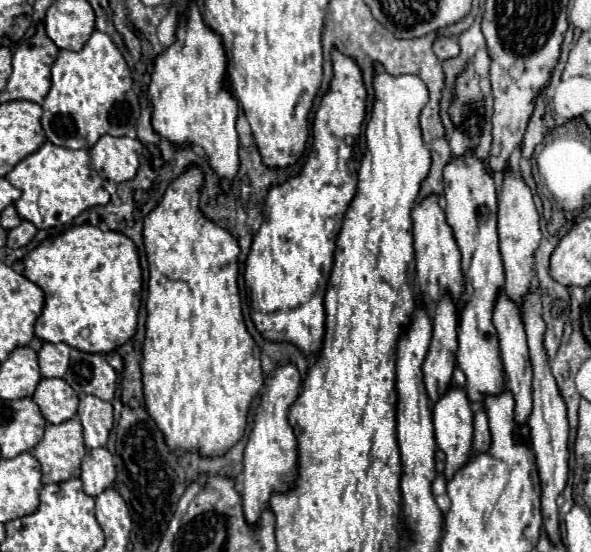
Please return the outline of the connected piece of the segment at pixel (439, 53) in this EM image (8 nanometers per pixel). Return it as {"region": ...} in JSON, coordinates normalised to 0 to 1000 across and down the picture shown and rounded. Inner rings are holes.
{"region":[[[745,63],[734,71],[731,78],[731,89],[738,96],[738,103],[745,111],[758,107],[758,103],[772,103],[778,96],[778,85],[775,85],[775,74],[768,67],[755,67],[755,63]]]}

